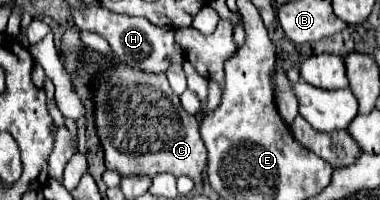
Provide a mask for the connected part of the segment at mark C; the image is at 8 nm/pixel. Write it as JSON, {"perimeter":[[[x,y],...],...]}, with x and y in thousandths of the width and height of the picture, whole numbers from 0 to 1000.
{"perimeter":[[[297,310],[282,340],[261,340],[234,450],[245,480],[255,680],[287,850],[313,850],[324,880],[387,870],[392,890],[418,860],[450,860],[455,880],[487,870],[513,920],[534,910],[545,750],[524,690],[524,610],[476,540],[434,370],[387,370]]]}

